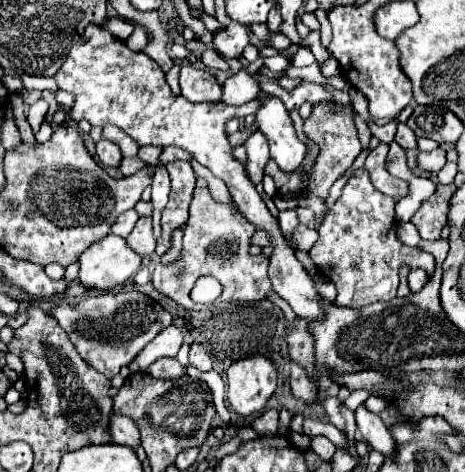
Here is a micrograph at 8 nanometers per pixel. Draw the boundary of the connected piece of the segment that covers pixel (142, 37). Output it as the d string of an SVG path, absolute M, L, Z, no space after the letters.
M135 26L135 32L128 37L125 43L129 48L131 48L131 50L137 50L137 52L141 52L141 50L145 48L147 40L149 40L149 36L147 36L147 30L145 30L143 26Z

